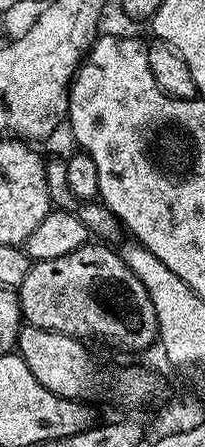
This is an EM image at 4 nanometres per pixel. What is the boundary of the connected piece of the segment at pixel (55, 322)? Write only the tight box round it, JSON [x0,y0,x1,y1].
[17,244,159,350]

